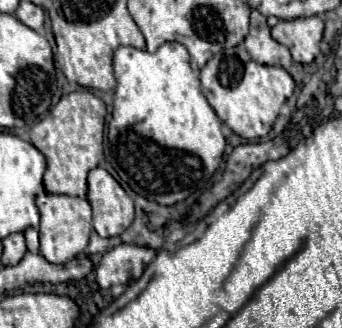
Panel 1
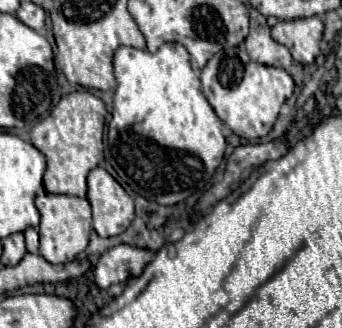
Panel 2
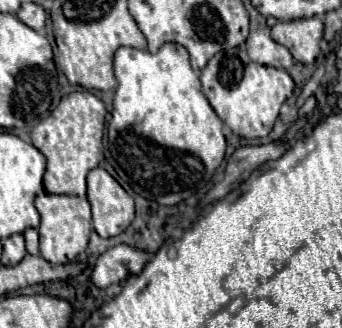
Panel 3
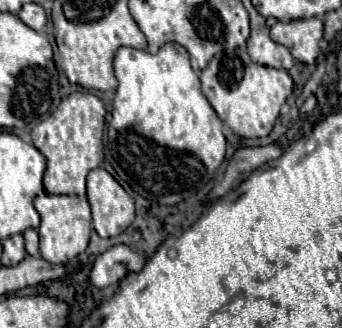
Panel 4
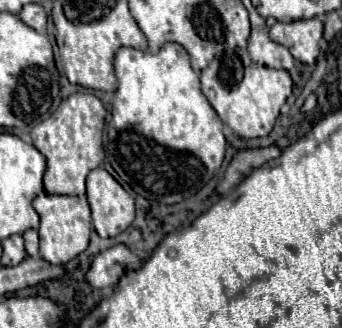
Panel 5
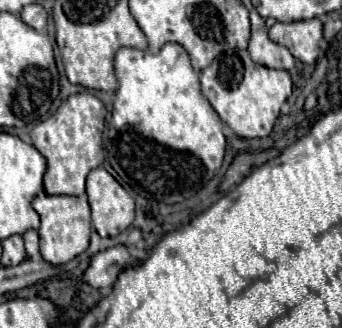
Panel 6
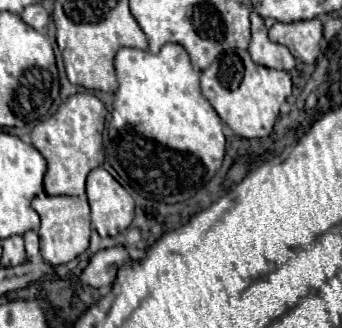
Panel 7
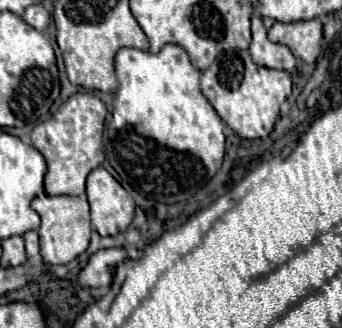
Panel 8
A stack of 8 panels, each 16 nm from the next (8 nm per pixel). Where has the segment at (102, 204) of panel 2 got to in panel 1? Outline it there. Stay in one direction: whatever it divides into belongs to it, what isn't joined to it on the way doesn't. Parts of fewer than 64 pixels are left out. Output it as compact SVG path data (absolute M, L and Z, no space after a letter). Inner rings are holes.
M94 168L88 174L88 202L92 208L94 230L102 238L122 234L134 220L134 200L124 192L124 188L104 168Z

